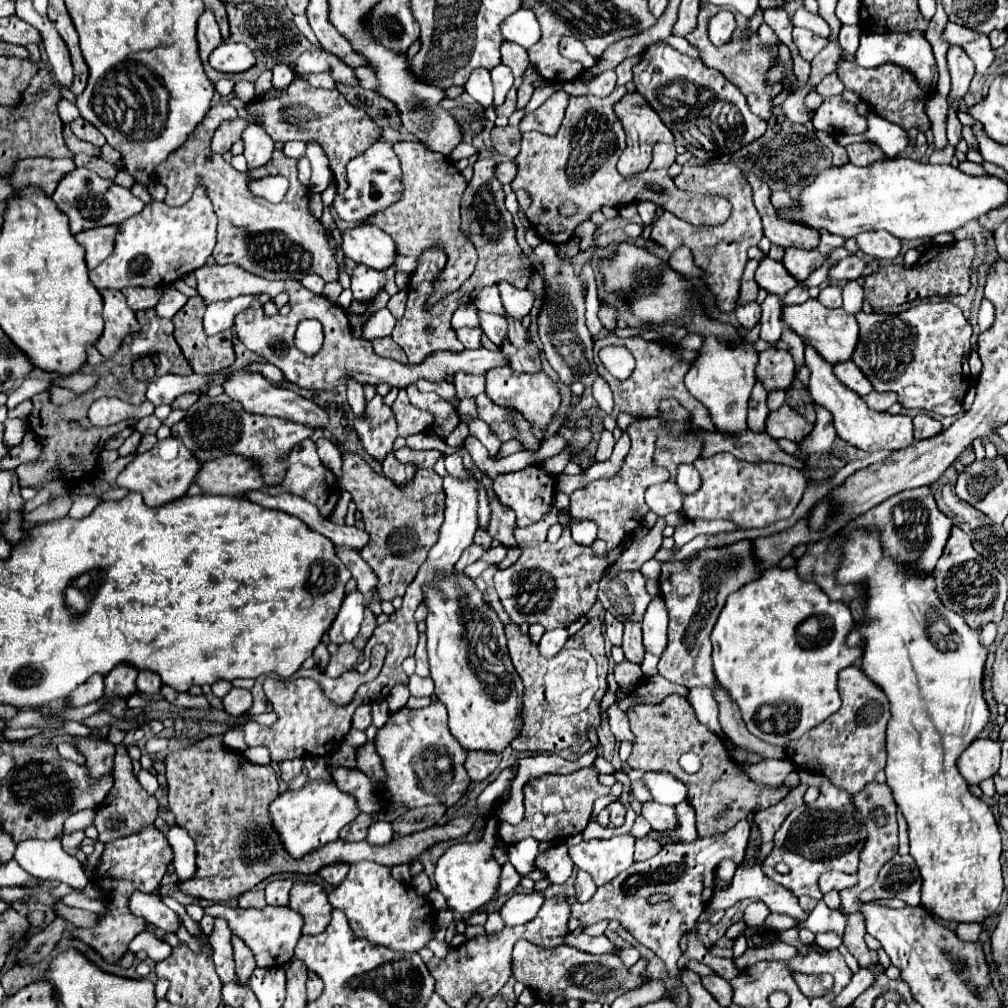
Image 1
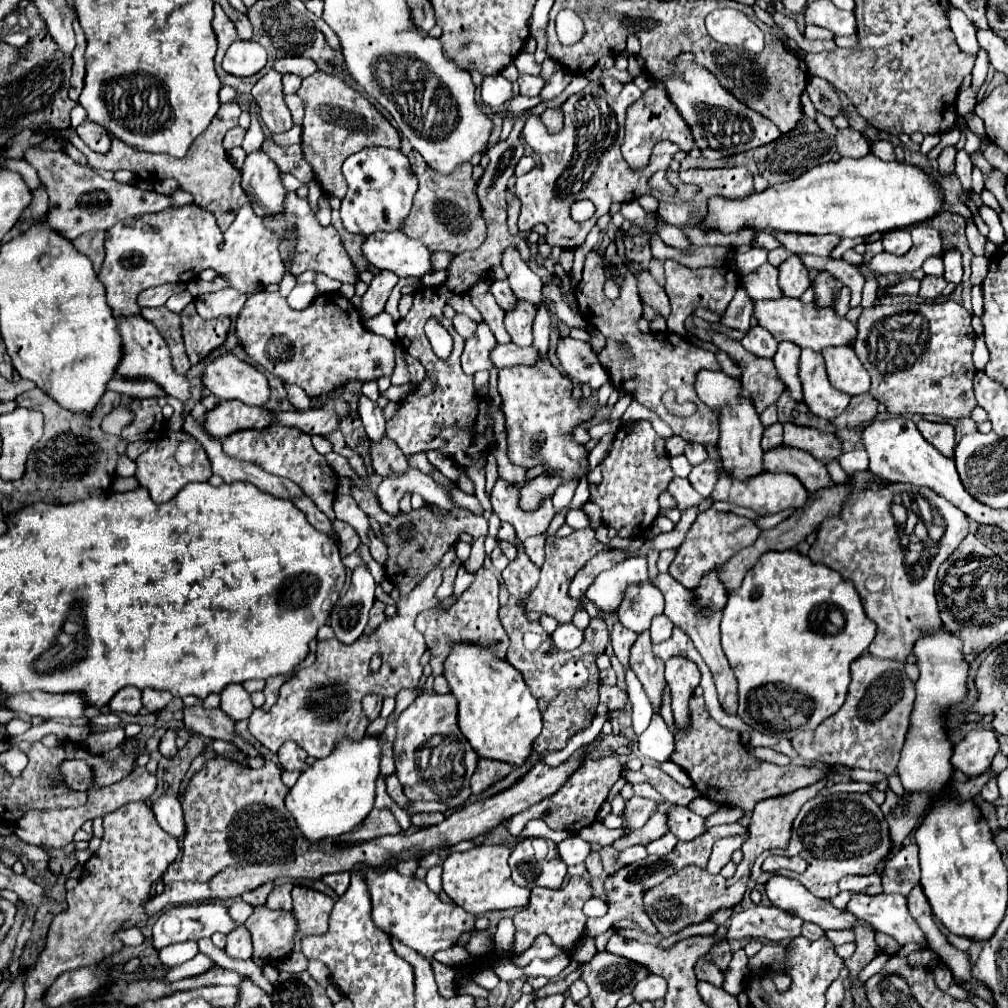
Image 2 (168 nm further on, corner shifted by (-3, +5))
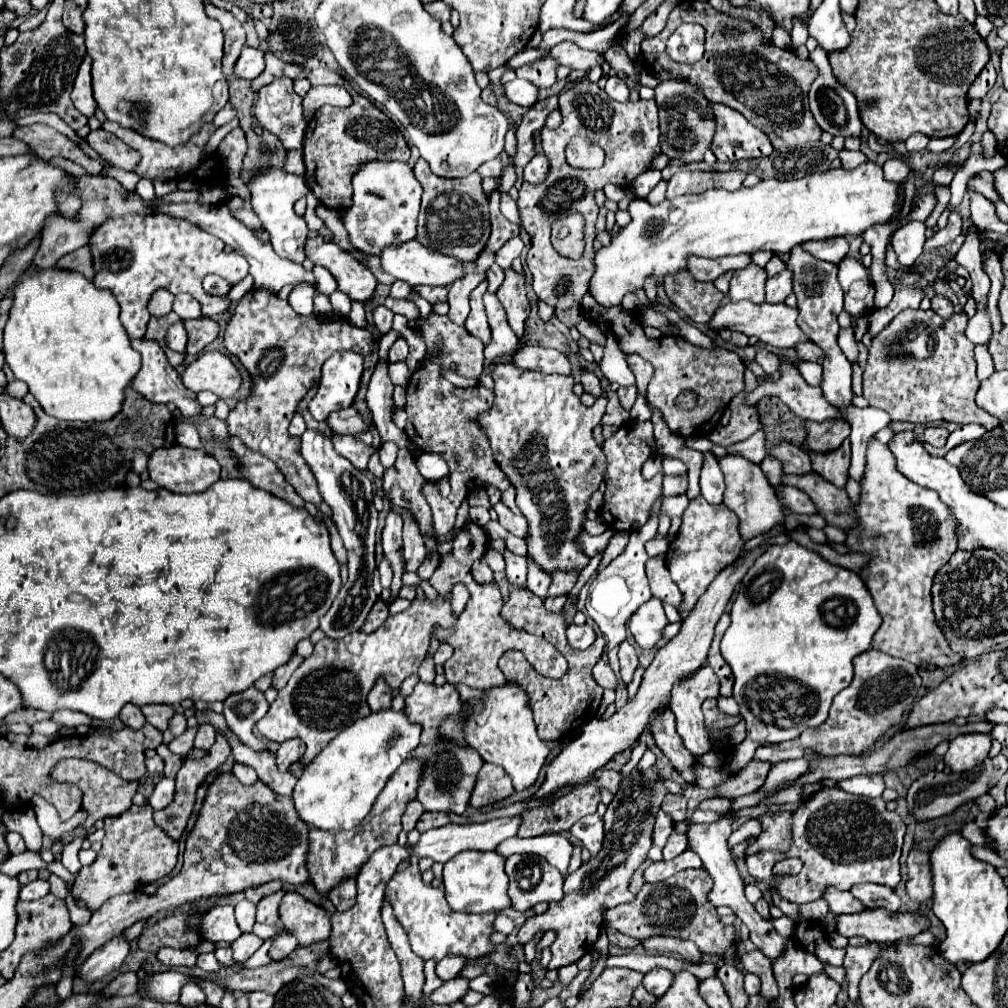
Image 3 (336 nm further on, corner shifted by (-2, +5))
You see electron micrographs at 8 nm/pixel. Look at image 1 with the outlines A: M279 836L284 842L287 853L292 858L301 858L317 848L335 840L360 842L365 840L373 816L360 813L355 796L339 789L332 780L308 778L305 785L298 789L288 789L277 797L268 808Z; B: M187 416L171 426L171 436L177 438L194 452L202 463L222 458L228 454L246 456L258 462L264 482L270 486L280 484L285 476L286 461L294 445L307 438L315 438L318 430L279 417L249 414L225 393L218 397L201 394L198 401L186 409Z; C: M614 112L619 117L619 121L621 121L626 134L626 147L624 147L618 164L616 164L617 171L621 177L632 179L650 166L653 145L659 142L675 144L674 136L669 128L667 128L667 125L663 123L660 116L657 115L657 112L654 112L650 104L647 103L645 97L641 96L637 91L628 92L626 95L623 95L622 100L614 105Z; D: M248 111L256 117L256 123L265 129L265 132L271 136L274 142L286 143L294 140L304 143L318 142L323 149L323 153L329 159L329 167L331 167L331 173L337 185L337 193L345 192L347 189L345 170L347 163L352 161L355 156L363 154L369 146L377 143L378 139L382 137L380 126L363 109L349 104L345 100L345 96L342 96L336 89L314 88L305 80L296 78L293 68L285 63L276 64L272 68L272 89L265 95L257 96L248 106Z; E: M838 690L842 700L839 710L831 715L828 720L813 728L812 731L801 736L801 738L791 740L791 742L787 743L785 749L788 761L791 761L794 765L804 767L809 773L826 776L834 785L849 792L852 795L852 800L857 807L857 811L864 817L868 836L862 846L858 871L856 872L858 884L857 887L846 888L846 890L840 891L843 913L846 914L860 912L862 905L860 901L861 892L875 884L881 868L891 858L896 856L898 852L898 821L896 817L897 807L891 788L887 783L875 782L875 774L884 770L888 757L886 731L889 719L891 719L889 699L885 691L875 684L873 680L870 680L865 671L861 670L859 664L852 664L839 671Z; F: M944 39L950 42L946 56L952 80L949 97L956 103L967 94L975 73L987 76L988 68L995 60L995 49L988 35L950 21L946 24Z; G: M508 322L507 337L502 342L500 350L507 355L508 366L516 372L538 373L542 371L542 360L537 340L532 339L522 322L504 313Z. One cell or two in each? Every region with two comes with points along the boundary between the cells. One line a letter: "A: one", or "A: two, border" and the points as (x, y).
A: two, border (360, 813), (339, 832), (340, 838)
B: one
C: one
D: two, border (295, 78), (281, 92), (272, 89)
E: two, border (874, 781), (869, 783), (858, 794), (852, 795)
F: two, border (950, 45), (958, 44), (964, 50), (974, 64), (976, 72)
G: two, border (527, 333), (525, 343), (518, 347), (507, 336)

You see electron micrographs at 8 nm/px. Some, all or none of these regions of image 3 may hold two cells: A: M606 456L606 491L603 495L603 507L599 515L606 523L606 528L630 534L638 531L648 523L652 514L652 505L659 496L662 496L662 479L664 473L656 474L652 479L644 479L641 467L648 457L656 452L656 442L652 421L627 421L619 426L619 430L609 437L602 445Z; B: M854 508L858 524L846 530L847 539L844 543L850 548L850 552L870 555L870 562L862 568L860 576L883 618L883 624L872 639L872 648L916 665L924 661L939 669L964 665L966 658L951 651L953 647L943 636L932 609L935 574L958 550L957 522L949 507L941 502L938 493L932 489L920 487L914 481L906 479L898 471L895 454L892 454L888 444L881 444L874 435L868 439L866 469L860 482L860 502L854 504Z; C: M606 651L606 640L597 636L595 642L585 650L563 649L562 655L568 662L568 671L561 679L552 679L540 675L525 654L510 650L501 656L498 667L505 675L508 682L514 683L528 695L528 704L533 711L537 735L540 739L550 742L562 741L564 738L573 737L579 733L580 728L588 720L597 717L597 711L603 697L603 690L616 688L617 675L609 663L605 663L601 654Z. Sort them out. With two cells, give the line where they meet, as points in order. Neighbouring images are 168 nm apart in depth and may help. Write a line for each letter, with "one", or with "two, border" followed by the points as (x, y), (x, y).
A: one
B: one
C: two, border (599, 657), (592, 666), (591, 674), (603, 689)

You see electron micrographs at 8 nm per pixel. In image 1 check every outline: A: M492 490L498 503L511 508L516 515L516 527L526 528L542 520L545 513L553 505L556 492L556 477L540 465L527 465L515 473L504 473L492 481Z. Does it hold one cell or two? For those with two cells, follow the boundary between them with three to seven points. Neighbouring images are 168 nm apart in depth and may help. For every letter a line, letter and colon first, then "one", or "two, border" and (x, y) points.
A: one

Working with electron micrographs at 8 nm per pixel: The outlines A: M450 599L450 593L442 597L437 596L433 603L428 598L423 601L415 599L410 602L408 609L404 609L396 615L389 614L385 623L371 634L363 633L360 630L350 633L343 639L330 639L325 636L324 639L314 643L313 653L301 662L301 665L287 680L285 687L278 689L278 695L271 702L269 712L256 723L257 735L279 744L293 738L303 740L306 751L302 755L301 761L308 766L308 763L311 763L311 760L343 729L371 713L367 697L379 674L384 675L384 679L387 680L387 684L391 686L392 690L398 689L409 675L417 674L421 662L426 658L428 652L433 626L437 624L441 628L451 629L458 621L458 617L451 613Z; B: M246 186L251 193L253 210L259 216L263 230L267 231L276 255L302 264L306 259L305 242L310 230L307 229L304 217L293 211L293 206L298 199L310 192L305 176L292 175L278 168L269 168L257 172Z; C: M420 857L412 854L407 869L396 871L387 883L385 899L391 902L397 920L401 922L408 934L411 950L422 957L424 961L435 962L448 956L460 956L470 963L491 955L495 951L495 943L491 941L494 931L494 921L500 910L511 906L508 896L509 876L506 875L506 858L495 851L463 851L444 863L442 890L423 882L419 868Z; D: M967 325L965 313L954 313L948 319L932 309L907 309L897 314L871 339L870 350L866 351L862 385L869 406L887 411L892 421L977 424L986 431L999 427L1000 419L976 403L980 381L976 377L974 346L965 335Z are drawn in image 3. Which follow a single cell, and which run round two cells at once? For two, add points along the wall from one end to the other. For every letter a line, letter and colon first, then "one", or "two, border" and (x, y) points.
A: one
B: one
C: two, border (443, 889), (446, 902), (456, 911), (481, 913), (492, 909), (499, 910)
D: one

